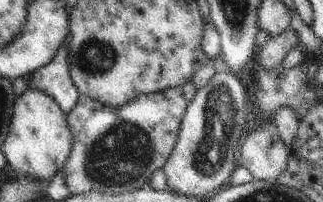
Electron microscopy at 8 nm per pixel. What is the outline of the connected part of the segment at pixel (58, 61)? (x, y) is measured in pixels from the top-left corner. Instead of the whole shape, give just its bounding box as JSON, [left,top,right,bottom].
[28,35,79,117]

